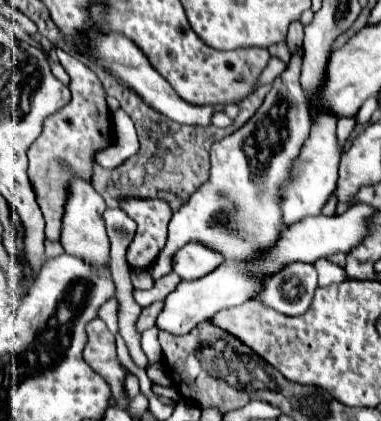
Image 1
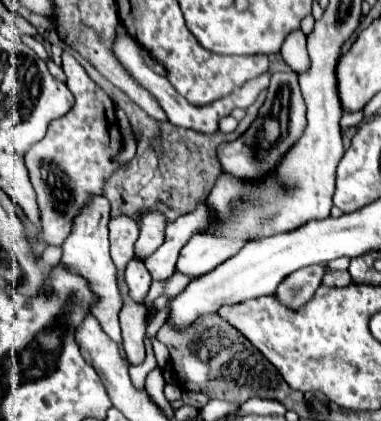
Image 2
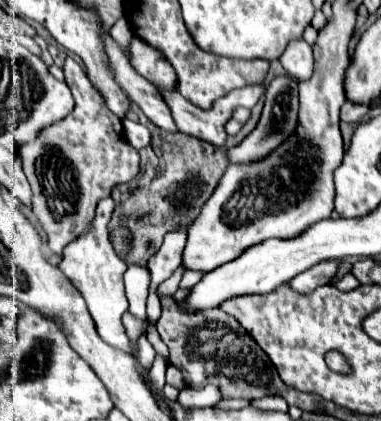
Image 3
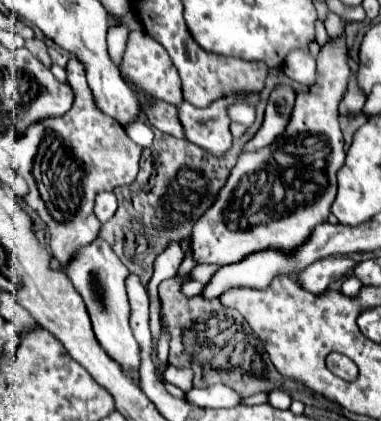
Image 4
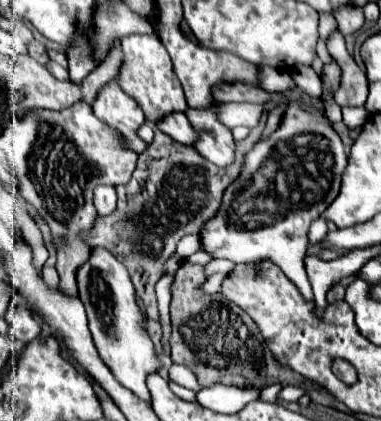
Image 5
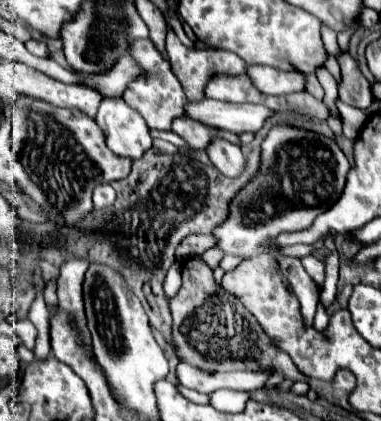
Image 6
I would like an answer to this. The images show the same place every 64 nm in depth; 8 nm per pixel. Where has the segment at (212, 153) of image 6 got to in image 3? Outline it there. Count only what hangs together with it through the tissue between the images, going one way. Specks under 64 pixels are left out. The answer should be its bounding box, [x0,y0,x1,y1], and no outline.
[158,84,266,146]

